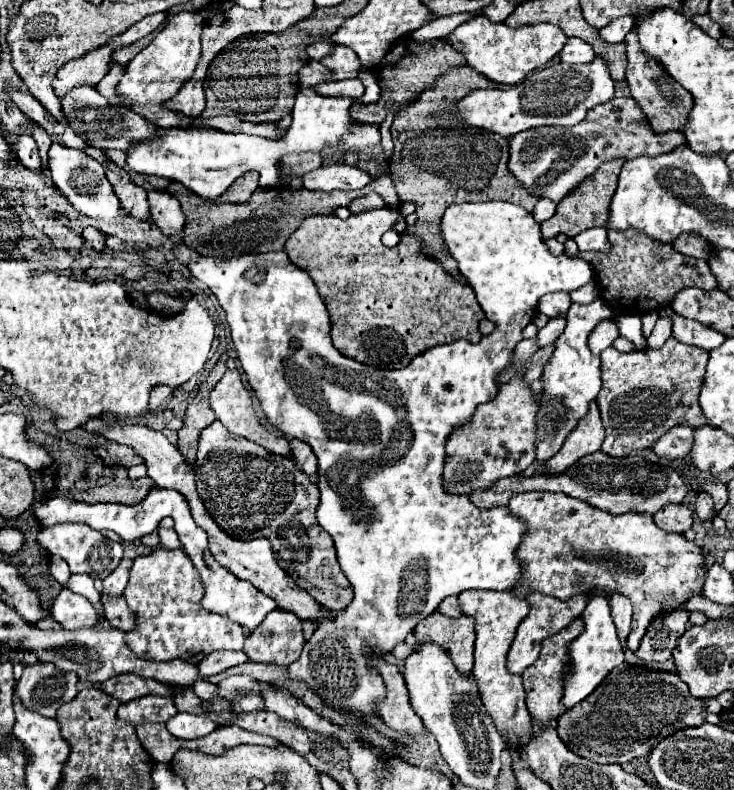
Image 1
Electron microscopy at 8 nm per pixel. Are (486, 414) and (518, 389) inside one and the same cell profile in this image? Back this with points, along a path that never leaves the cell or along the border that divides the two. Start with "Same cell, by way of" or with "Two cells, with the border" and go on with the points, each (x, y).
Same cell, by way of (516, 402)

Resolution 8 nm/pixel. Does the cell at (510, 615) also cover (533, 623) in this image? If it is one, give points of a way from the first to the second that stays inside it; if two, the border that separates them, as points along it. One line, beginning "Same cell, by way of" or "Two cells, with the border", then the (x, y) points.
Two cells, with the border (522, 675), (512, 674), (508, 670), (506, 662), (516, 630), (520, 622), (530, 613), (530, 603), (526, 600), (526, 597)

